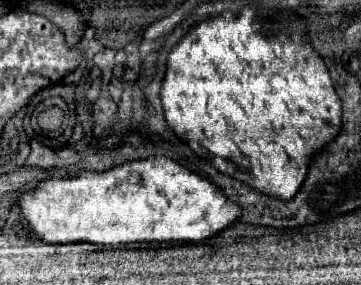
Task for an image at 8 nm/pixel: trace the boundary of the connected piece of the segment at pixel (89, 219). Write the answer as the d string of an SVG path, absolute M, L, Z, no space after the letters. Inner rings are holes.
M167 157L127 161L103 173L79 171L73 177L47 179L35 189L25 191L17 205L33 233L47 243L95 243L115 247L127 243L197 243L215 237L241 217L241 207L229 201L215 183Z

